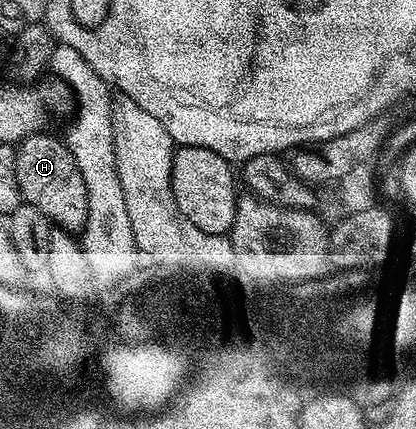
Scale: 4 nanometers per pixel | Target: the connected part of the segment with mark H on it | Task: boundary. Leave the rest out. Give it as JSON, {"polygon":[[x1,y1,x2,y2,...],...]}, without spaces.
{"polygon":[[50,131,33,133,16,145,16,183,20,183,20,191,25,204,36,207,50,220,51,226,65,231,71,235,81,234,88,219,88,194,85,191,84,179,81,178,80,170,76,165,72,151,61,136,53,137]]}

